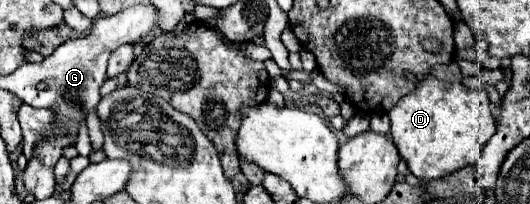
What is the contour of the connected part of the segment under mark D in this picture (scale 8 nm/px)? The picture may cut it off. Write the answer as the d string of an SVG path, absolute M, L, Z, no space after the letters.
M428 76L426 80L422 80L418 84L418 88L412 94L400 98L400 102L388 112L388 116L392 122L390 136L392 136L394 144L398 146L400 156L406 160L408 170L416 178L426 180L426 182L452 174L464 166L476 164L476 160L482 154L482 148L496 132L496 122L490 114L490 100L488 100L486 90L472 90L458 82L438 80L436 76Z

